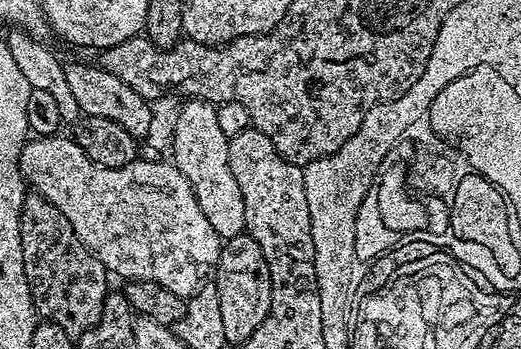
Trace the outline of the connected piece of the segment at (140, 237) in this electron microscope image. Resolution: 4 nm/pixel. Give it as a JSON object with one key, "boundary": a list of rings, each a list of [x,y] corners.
{"boundary":[[[32,137],[24,142],[19,157],[19,170],[24,183],[49,204],[53,204],[73,224],[73,232],[101,260],[112,275],[132,282],[156,282],[169,292],[177,292],[184,300],[191,297],[214,271],[219,259],[221,239],[213,232],[213,224],[205,220],[197,196],[185,176],[170,161],[143,162],[136,160],[121,168],[99,166],[75,143],[74,137]]]}

